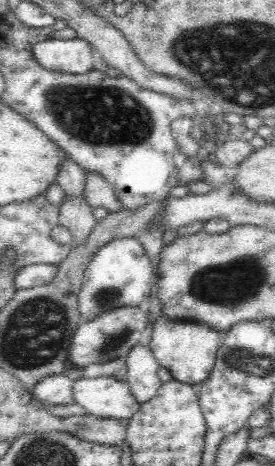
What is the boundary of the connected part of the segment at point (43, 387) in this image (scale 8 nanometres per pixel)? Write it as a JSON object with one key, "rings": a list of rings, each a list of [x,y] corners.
{"rings":[[[48,374],[42,376],[33,388],[35,398],[49,405],[72,403],[72,376]]]}

